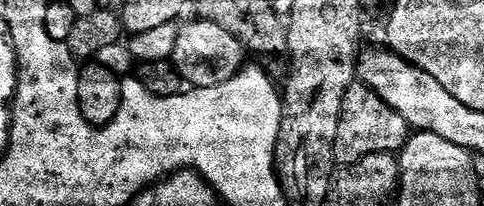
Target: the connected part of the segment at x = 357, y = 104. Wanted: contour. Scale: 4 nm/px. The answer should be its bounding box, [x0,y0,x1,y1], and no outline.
[335,81,409,168]

